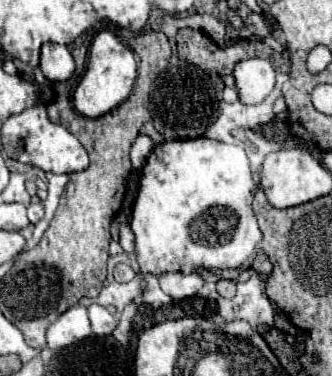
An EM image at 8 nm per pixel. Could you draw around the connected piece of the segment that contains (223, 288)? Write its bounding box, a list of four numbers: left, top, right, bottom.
[216,279,236,299]

